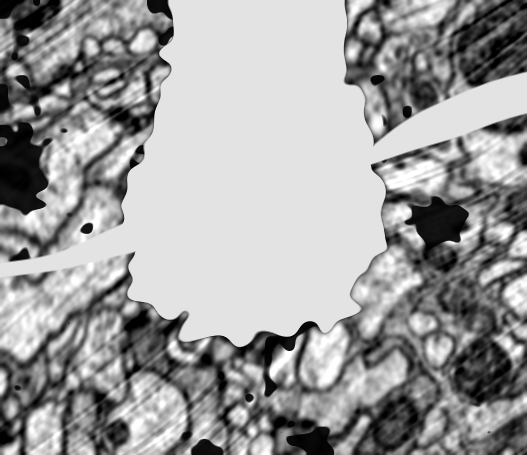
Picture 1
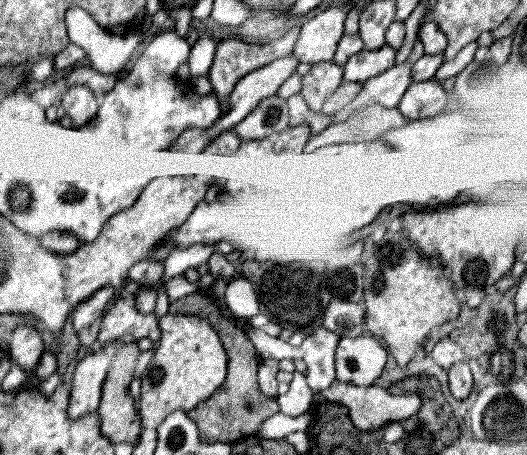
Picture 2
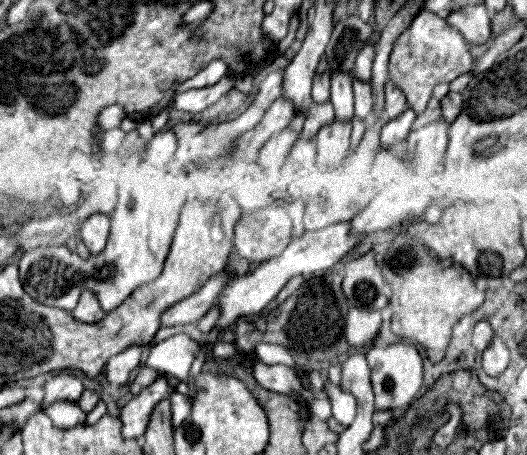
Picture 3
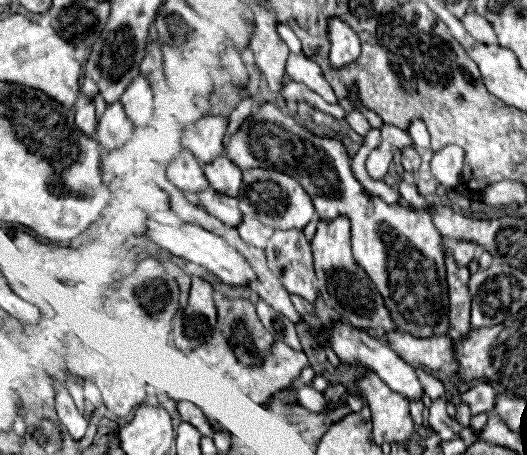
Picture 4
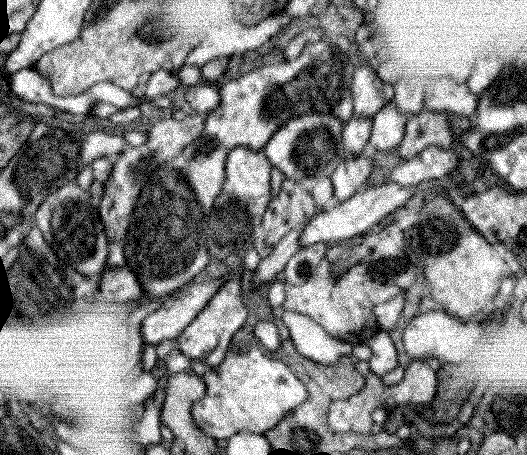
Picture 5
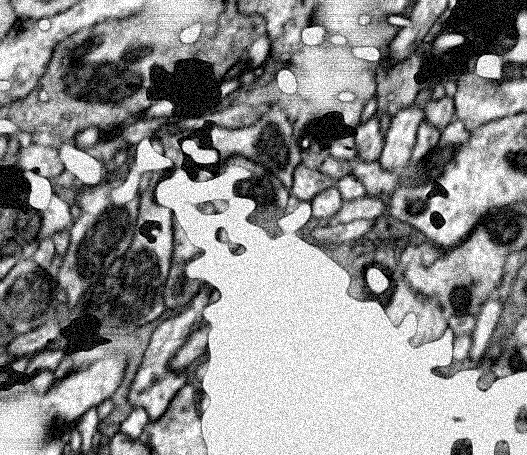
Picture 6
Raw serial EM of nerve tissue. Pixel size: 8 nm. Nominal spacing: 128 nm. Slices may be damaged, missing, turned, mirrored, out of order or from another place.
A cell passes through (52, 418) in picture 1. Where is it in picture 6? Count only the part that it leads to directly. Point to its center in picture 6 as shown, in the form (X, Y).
(152, 388)

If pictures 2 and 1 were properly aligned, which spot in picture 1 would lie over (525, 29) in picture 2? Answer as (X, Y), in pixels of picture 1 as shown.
(460, 42)

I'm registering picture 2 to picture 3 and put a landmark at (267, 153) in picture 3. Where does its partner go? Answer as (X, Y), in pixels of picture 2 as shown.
(298, 85)

